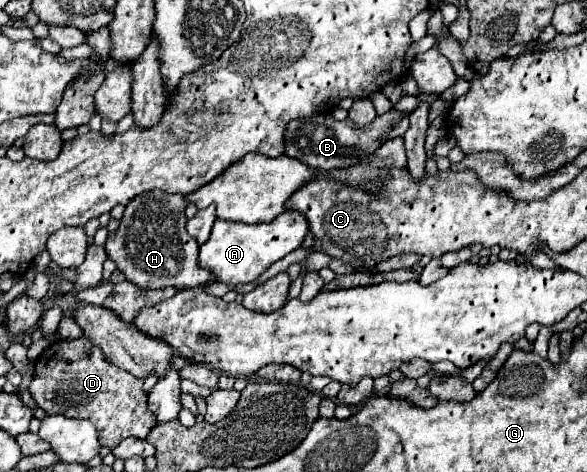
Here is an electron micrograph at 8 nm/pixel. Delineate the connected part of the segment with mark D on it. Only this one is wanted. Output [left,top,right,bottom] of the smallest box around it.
[28,338,156,448]

